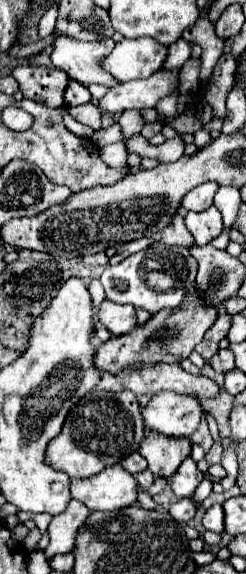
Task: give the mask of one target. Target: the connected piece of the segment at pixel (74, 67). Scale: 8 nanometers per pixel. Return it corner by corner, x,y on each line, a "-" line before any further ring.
57,35
53,41
51,61
57,69
65,71
71,79
79,81
81,85
101,83
101,85
113,87
117,85
117,81
113,81
113,77
109,77
109,73
105,73
97,65
97,59
101,59
113,47
115,47
113,39
89,43
89,41
79,41
67,35

